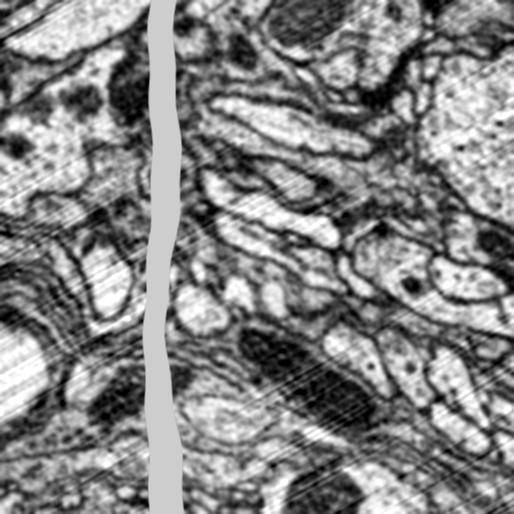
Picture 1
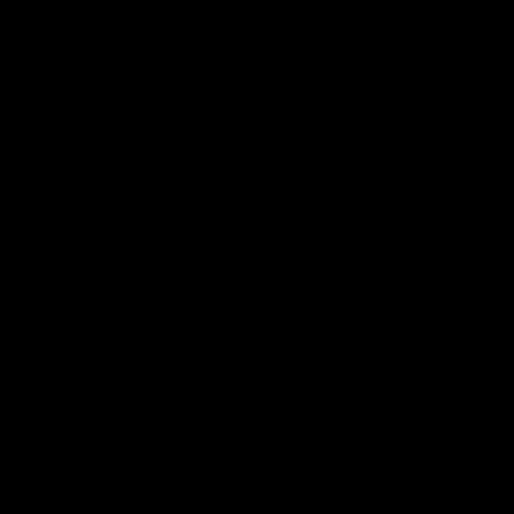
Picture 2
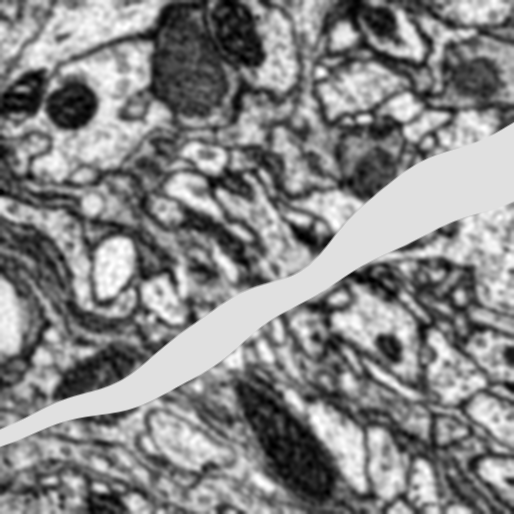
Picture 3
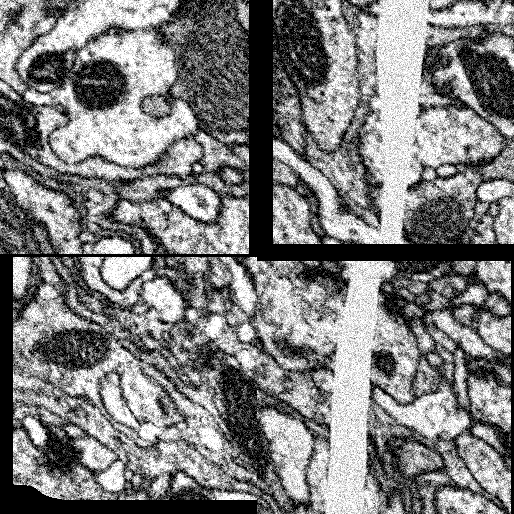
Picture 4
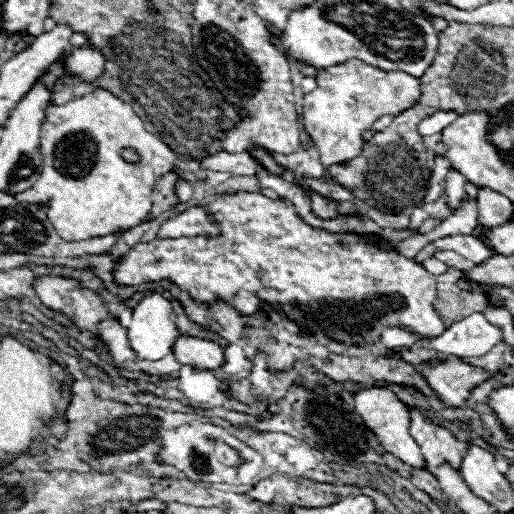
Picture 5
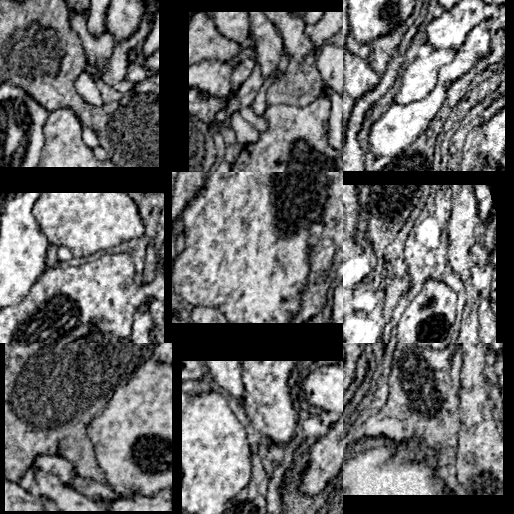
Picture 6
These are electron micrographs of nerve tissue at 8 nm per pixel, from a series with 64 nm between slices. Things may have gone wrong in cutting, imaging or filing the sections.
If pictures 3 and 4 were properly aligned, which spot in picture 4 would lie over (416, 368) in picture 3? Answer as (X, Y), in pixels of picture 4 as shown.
(411, 392)

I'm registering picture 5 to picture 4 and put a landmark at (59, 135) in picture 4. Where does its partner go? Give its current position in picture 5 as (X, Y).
(59, 217)

